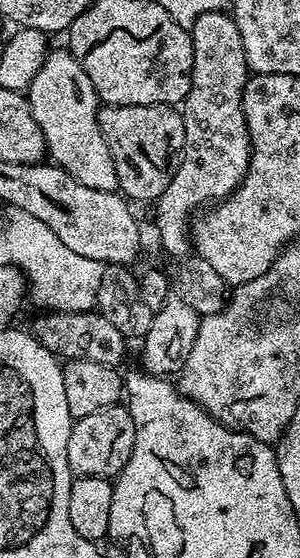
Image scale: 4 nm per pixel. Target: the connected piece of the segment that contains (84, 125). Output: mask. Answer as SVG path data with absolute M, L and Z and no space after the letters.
M53 48L38 67L38 75L28 85L26 96L34 123L42 127L47 156L60 168L66 170L78 183L94 187L94 191L117 192L118 175L110 147L100 130L100 96L94 91L86 71L74 60L67 48Z

